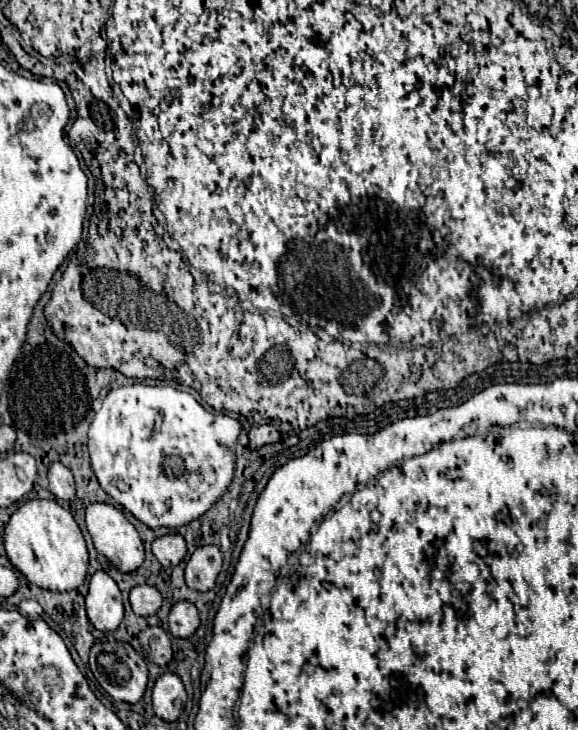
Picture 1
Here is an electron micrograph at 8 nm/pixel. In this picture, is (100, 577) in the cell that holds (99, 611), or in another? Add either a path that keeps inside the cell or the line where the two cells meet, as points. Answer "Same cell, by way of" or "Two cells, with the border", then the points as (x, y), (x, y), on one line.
Same cell, by way of (100, 594)

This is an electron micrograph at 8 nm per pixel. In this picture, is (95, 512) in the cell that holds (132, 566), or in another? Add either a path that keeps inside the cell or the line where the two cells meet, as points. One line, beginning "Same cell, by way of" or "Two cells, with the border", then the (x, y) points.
Same cell, by way of (115, 538)

